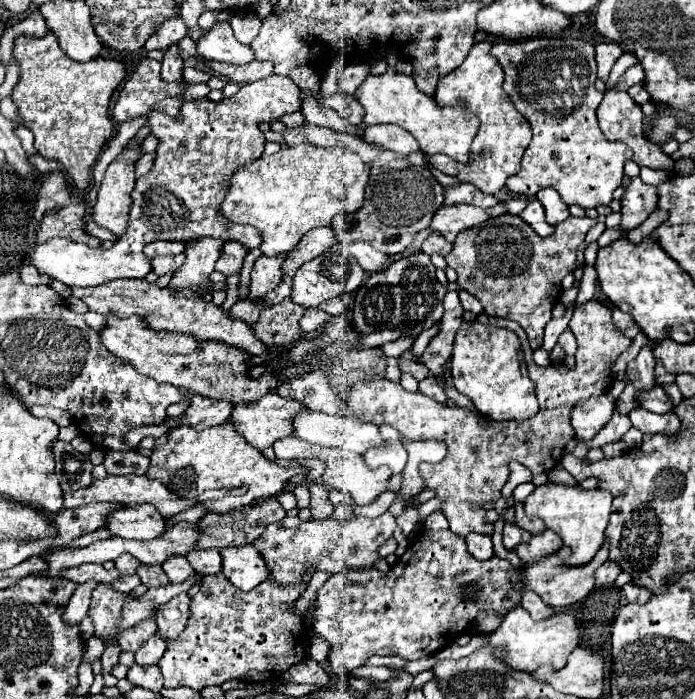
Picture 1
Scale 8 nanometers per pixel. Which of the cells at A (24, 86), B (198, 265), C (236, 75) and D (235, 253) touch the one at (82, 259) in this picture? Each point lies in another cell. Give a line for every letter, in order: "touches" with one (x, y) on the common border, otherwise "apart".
A: touches (112, 118)
B: touches (206, 236)
C: touches (258, 80)
D: touches (239, 242)

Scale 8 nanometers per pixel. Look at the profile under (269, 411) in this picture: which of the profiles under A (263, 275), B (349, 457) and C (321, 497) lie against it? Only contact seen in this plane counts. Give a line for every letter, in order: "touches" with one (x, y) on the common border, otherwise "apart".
A: apart
B: touches (280, 439)
C: apart

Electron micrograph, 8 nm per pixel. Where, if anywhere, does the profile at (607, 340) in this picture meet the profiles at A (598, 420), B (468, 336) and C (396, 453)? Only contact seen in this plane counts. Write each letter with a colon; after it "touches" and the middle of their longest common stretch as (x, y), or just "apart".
A: touches (576, 404)
B: touches (527, 373)
C: touches (391, 426)

